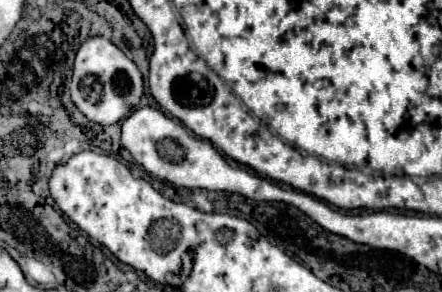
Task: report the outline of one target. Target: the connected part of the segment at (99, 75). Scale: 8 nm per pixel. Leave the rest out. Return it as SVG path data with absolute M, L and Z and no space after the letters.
M96 35L96 37L88 37L76 53L70 93L74 105L90 121L100 125L112 125L126 119L132 113L132 109L138 105L144 93L144 79L138 67L134 65L134 61L130 61L110 39Z

